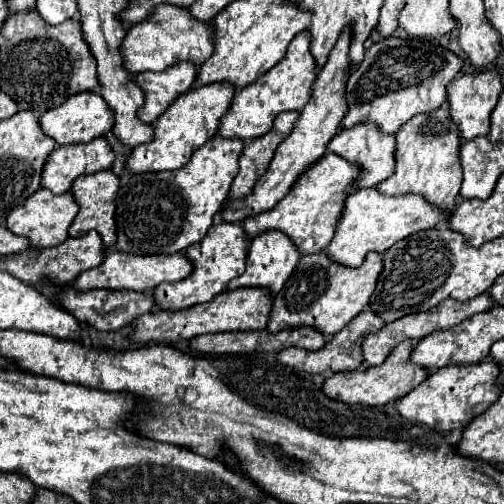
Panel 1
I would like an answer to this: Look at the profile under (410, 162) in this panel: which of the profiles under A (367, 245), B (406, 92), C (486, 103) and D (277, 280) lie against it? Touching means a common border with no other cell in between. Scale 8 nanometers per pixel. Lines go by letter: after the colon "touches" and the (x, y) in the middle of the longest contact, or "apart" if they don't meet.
A: touches (416, 194)
B: touches (417, 114)
C: touches (453, 122)
D: apart

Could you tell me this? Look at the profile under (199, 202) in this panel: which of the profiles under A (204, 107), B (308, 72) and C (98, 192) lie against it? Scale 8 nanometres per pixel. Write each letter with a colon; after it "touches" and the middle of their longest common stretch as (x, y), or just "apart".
A: touches (177, 168)
B: touches (230, 138)
C: touches (114, 213)

